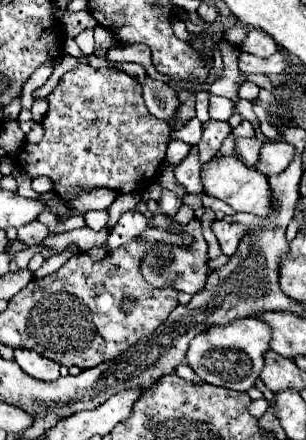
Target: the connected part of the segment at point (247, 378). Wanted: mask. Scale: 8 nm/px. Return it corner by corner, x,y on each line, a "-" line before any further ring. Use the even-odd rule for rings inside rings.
245,318
227,326
213,326
207,332
195,336
187,352
187,364
203,378
203,382
245,392
253,386
255,378
259,378
261,368
265,366
265,352
269,350
269,344
269,324
259,318

